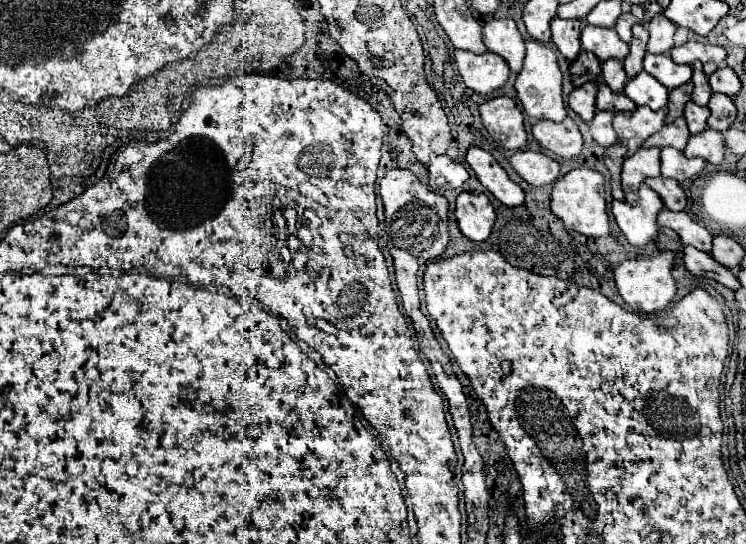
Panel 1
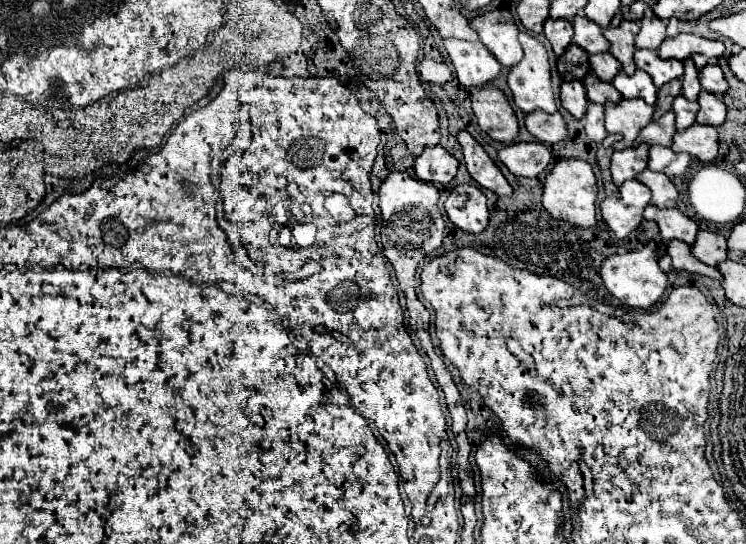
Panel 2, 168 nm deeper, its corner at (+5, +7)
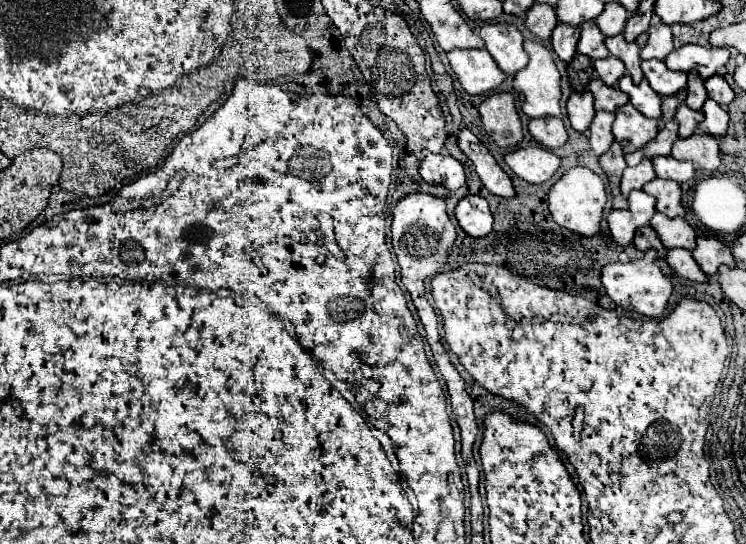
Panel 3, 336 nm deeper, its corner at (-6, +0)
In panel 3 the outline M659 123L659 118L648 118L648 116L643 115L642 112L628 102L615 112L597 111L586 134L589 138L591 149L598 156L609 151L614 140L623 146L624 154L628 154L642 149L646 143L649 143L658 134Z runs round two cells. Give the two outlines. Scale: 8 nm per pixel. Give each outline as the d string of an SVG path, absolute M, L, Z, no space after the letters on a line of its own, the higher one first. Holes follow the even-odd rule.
M628 102L615 111L612 135L623 146L624 154L634 153L658 134L659 123L659 118L648 118Z
M597 111L588 132L586 132L591 149L598 154L603 155L609 151L610 146L614 143L612 135L612 124L615 121L615 112Z

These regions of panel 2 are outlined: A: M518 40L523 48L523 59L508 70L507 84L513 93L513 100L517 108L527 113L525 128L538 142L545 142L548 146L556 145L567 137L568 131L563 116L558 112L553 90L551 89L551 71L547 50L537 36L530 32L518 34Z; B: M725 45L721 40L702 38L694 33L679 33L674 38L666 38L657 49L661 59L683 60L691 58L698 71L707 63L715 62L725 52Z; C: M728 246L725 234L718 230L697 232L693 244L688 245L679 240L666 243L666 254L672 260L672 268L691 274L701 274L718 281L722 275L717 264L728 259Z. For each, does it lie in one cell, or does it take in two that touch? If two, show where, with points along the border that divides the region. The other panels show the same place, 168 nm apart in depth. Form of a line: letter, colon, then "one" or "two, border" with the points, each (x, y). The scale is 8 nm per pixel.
A: two, border (557, 111), (548, 113), (537, 108), (527, 113)
B: one
C: two, border (690, 245), (690, 251), (698, 260), (715, 267)

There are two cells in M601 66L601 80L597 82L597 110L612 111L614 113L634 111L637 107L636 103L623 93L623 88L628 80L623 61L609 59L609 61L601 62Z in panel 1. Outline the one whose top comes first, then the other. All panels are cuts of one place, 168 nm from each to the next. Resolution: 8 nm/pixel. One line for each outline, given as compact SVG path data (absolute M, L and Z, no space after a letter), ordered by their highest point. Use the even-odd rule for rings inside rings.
M609 59L601 62L601 80L610 87L611 91L623 93L628 76L624 70L623 61Z
M602 80L597 82L598 91L596 94L597 110L612 111L614 113L620 111L634 111L636 103L626 97L624 93L611 91L610 87L603 83Z

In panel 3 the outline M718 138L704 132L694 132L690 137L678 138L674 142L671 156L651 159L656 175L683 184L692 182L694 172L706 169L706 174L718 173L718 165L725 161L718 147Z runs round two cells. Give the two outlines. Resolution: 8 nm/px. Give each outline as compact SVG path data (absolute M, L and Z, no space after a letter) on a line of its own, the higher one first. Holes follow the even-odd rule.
M694 132L690 137L674 142L671 156L680 161L691 161L697 170L706 169L706 174L718 173L718 165L725 161L718 147L718 138L704 132Z
M659 156L651 159L656 175L662 179L671 179L683 184L692 182L697 169L691 161L680 161L672 156Z

